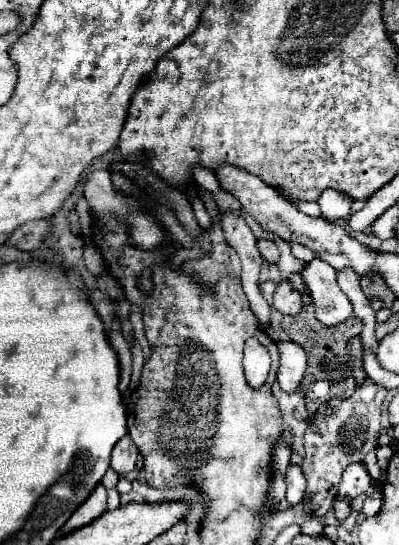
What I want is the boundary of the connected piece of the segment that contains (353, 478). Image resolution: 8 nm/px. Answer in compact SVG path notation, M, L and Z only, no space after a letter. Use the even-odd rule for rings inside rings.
M350 463L342 473L342 483L338 495L356 499L372 487L372 477L368 475L364 463Z

